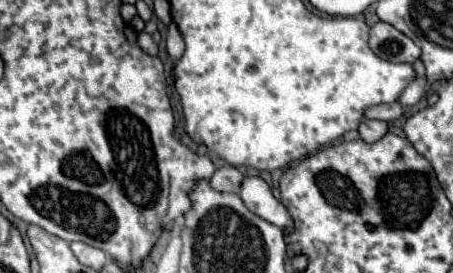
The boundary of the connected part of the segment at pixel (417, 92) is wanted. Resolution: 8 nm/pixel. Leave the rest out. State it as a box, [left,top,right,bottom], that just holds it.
[399,77,429,107]

